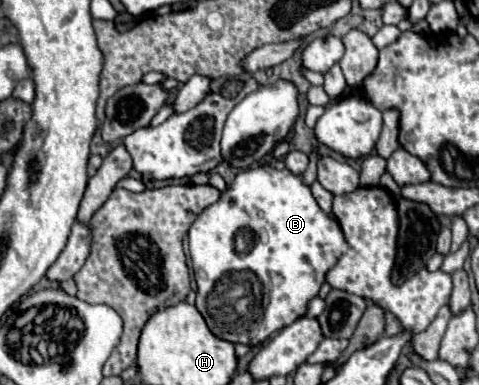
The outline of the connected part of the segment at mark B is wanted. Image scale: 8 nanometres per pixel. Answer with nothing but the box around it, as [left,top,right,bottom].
[188,166,346,346]

